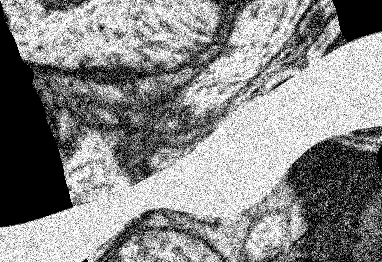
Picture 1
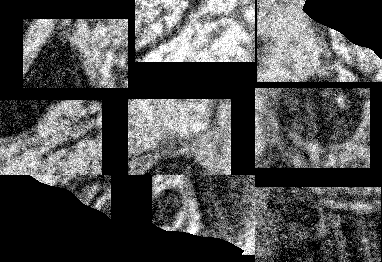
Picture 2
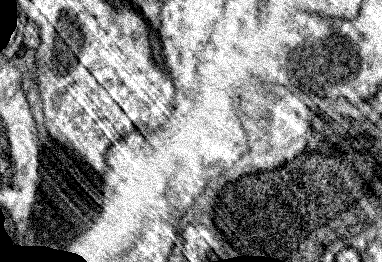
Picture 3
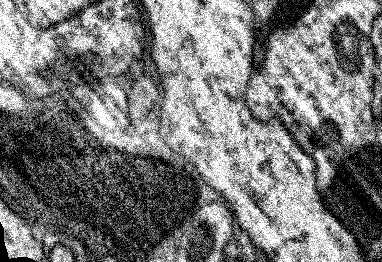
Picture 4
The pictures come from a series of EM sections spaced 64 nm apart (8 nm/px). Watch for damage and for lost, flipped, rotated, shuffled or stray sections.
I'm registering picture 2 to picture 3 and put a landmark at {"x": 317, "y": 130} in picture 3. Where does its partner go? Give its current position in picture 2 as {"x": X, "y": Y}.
{"x": 270, "y": 162}

